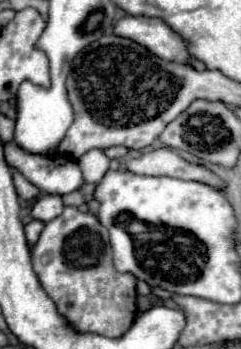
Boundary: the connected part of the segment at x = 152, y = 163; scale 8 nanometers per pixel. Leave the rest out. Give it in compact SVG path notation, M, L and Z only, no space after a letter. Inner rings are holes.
M154 149L142 153L138 159L126 159L126 169L140 175L168 175L176 179L190 179L222 189L222 181L208 169L184 161L174 149Z

